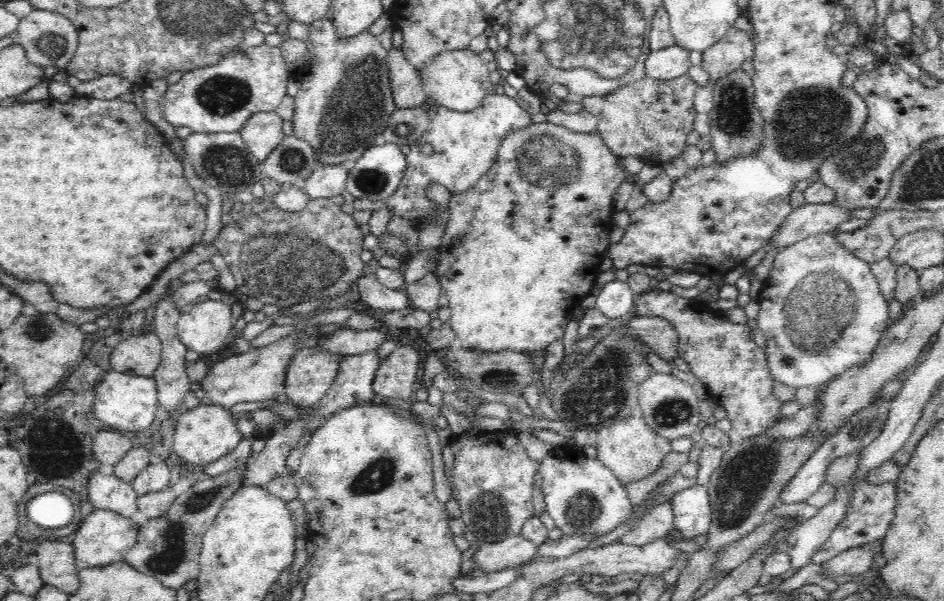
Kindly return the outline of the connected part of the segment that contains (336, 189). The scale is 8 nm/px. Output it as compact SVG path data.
M318 163L314 172L301 185L310 200L332 198L346 190L348 173L341 163L335 165Z

